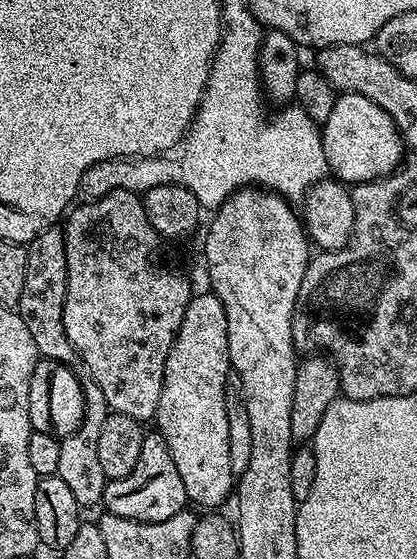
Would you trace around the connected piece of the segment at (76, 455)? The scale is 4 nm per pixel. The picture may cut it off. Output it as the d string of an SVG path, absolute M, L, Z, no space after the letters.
M48 227L42 229L31 241L26 242L27 260L25 266L25 288L21 290L21 299L17 306L20 319L29 327L29 335L33 335L36 354L49 361L60 361L73 375L77 375L77 383L81 383L81 391L85 395L85 415L81 427L73 431L73 435L62 438L59 446L61 456L57 463L57 476L65 479L73 499L77 499L80 507L98 506L103 500L103 492L108 480L101 467L101 459L97 452L97 442L101 436L101 427L105 427L108 415L107 400L101 395L101 387L97 387L97 379L85 367L85 359L69 343L69 335L65 335L65 291L67 290L67 264L65 263L65 235L62 228Z

